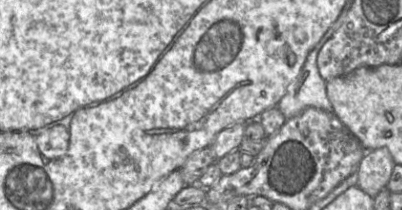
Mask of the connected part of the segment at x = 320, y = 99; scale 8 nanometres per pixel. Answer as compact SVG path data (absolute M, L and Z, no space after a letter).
M317 44L311 50L299 75L279 101L278 108L286 119L298 115L308 107L333 113L333 106L326 93L326 81L321 77L317 65L317 57L323 45Z

